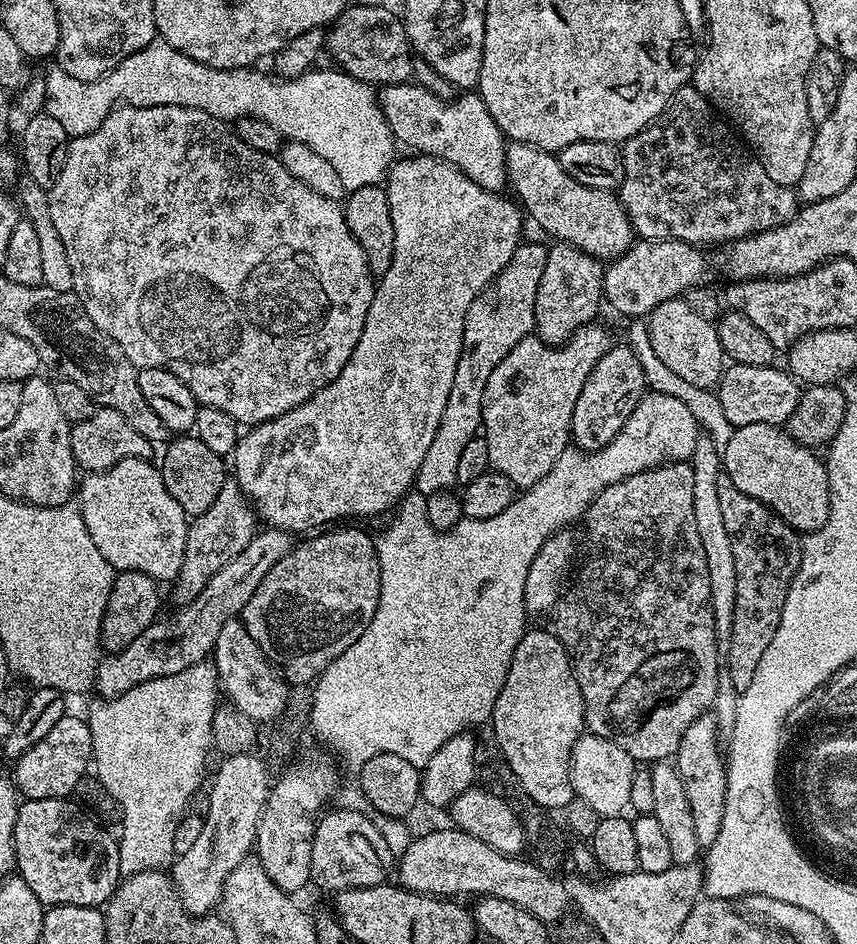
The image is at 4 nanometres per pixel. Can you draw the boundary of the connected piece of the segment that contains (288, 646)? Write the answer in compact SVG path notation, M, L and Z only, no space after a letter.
M348 526L301 539L304 541L299 541L282 562L274 562L244 607L242 619L250 638L258 642L289 685L315 682L370 626L370 618L378 610L382 574L376 540L360 528L344 527Z

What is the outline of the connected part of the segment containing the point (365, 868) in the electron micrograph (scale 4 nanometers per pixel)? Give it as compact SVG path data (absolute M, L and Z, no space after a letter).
M336 808L331 811L325 811L315 821L313 849L310 850L311 883L325 888L329 894L385 883L389 879L388 871L391 868L393 871L394 859L380 830L354 810Z

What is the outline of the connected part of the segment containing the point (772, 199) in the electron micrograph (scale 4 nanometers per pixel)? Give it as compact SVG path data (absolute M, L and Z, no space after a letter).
M691 83L683 84L672 95L671 102L651 124L623 141L622 151L626 174L618 195L633 233L639 239L681 240L697 246L719 246L749 235L756 226L752 224L759 220L783 222L792 219L798 211L797 193L774 182L774 178L762 170L760 161L745 147L741 137Z

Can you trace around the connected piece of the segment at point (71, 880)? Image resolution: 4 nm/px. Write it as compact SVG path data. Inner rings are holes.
M71 799L24 800L14 823L15 871L45 906L69 904L100 908L107 905L120 883L117 837L99 828Z

